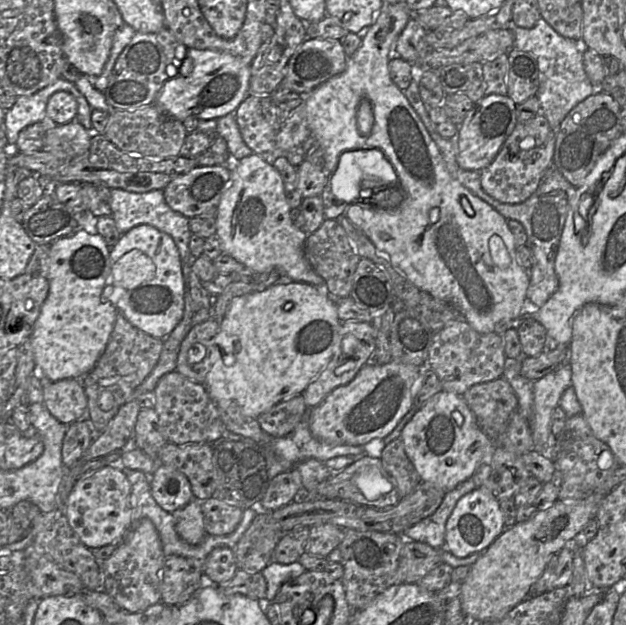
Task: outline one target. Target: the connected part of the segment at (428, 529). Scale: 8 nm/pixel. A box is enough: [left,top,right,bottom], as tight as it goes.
[403,478,476,550]

